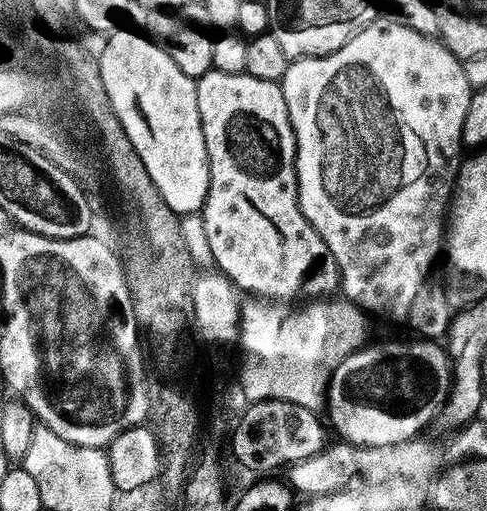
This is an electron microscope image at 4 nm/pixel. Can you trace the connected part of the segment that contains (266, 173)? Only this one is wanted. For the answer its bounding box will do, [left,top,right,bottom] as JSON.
[196,70,341,305]

